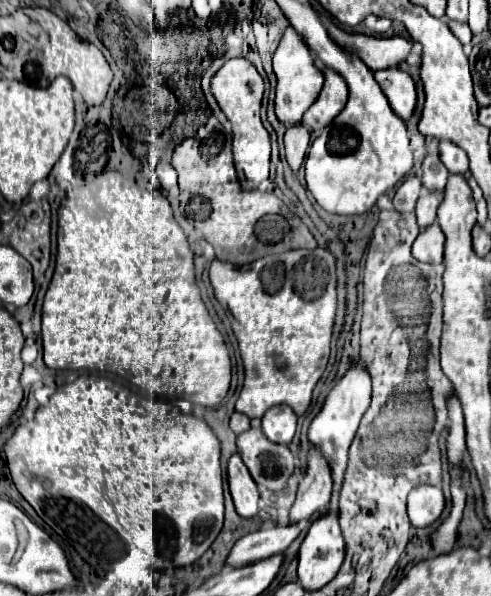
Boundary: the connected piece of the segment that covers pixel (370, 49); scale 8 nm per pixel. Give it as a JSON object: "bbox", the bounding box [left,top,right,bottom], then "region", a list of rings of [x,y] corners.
{"bbox":[328,27,412,71],"region":[[[328,27],[330,37],[346,51],[356,53],[372,71],[400,67],[412,51],[412,43],[404,37],[354,37],[340,27]]]}

